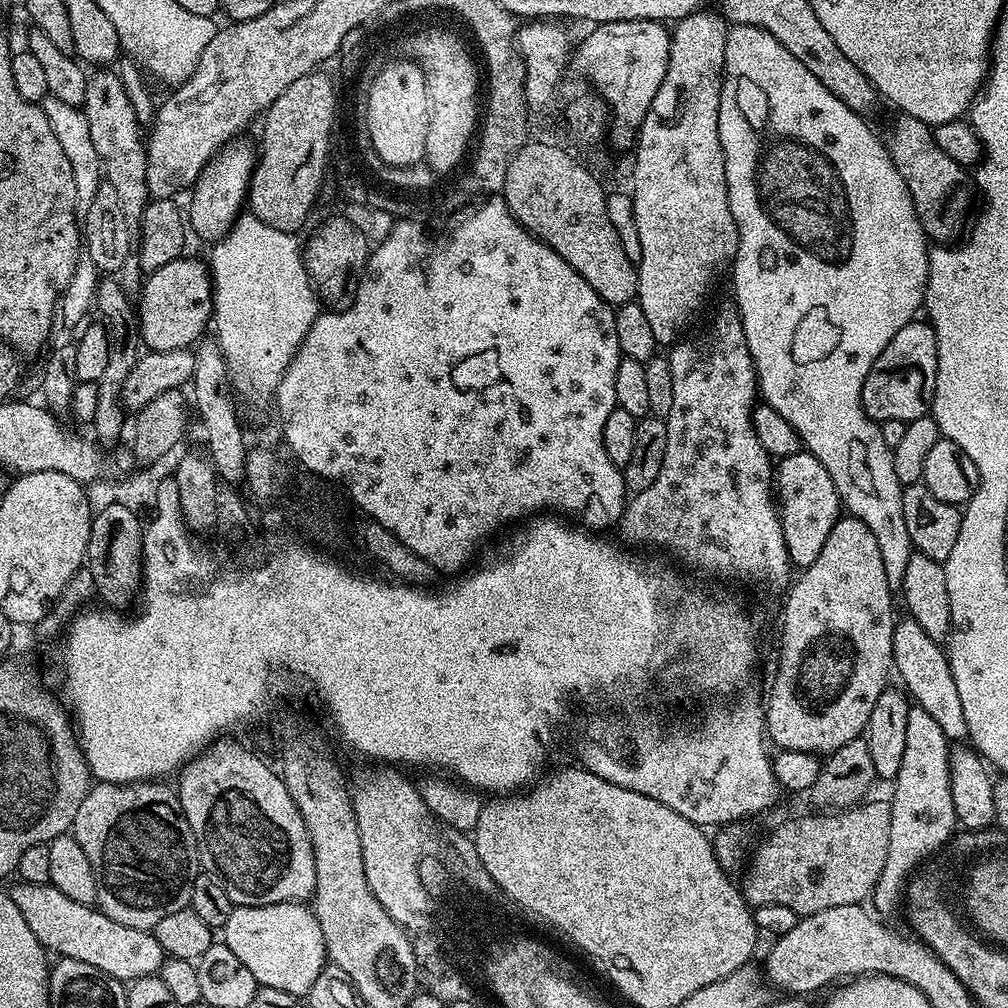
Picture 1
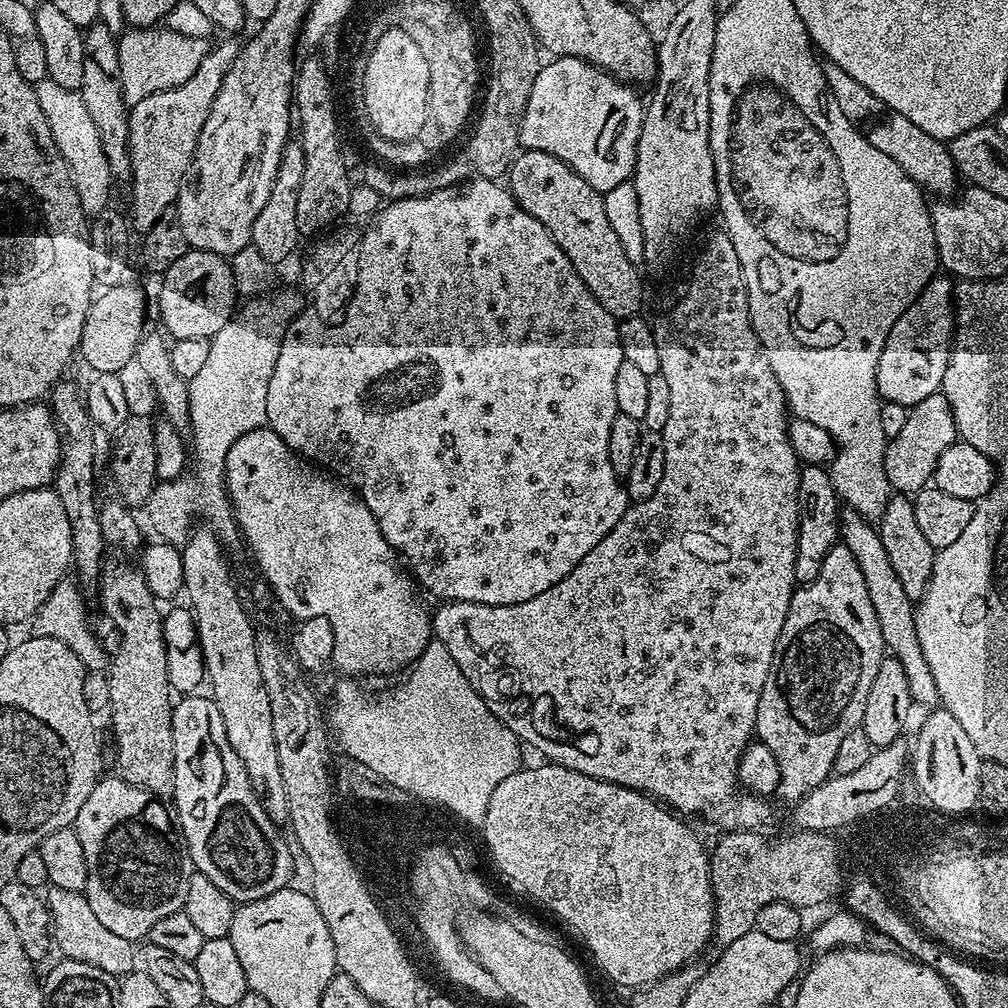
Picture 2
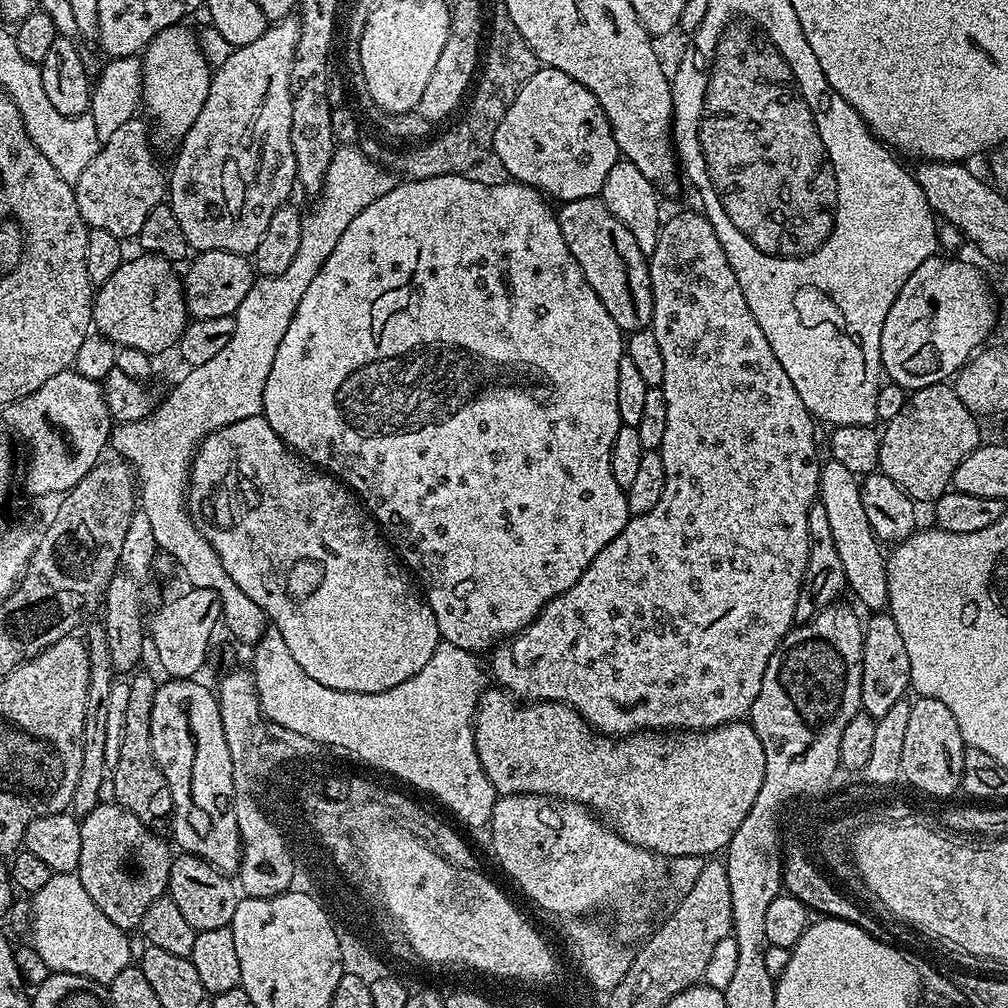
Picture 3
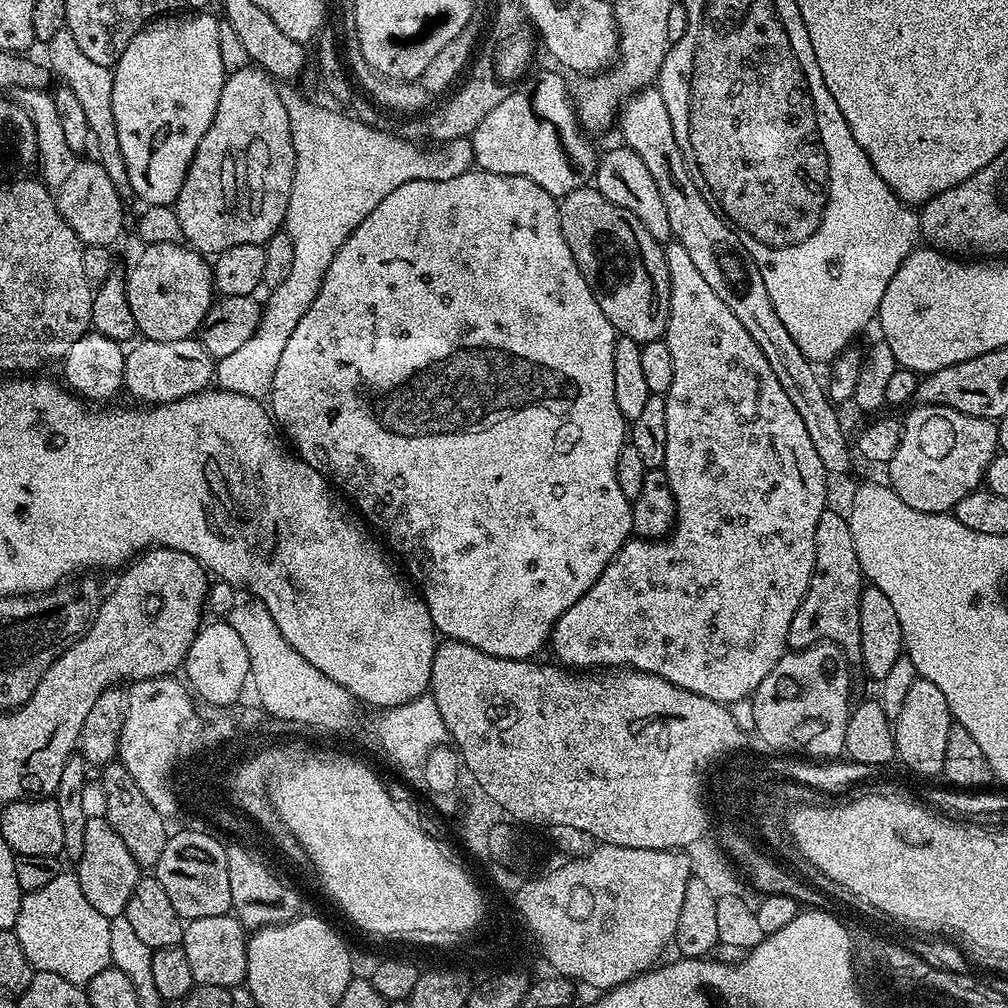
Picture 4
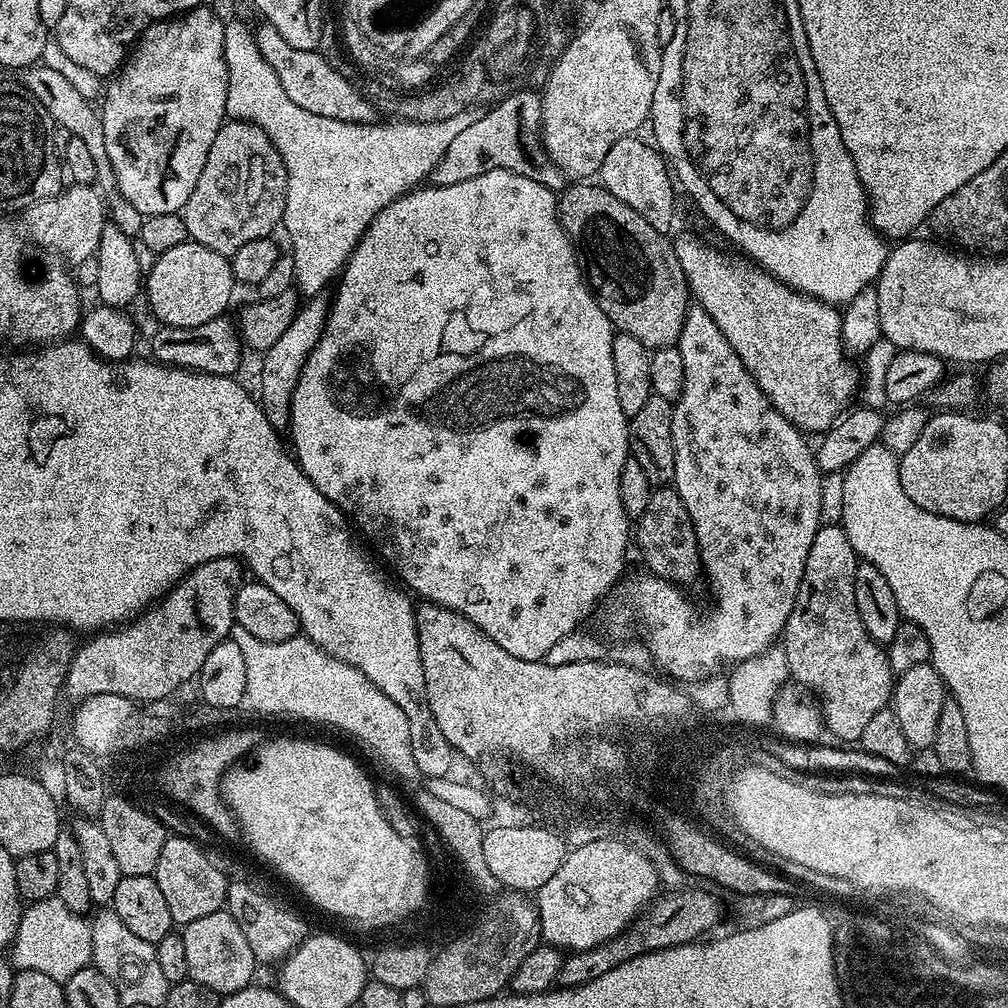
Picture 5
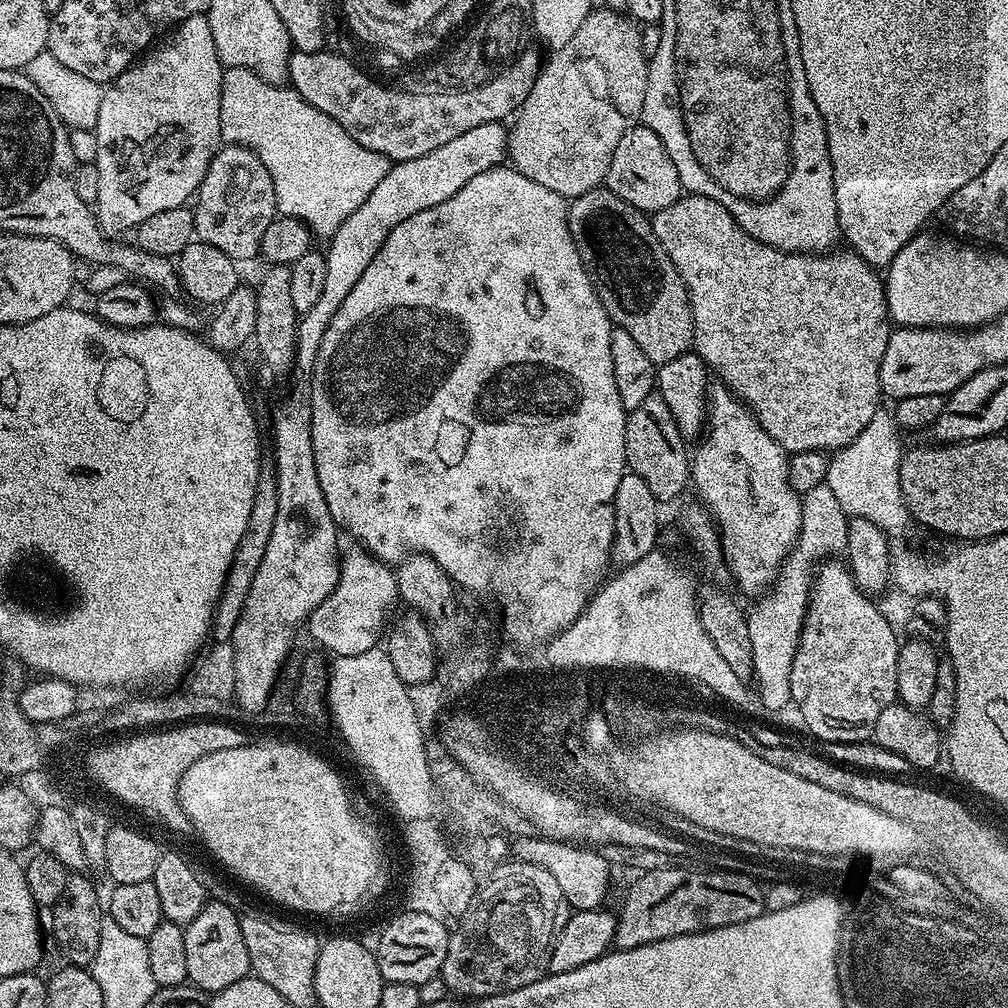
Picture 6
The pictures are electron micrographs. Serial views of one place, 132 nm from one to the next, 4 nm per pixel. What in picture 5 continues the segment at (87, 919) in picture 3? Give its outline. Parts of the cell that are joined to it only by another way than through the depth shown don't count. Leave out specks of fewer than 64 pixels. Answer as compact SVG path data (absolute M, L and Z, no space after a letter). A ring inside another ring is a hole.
M57 897L29 903L20 915L19 928L10 950L10 960L17 971L36 970L63 983L92 959L91 923L71 911Z

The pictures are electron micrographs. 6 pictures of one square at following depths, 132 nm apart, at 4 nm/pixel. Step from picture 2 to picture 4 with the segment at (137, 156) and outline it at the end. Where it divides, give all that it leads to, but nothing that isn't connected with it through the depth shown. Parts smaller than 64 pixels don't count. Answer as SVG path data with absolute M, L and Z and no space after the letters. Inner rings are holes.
M81 159L76 163L70 178L66 178L58 189L56 204L62 218L66 218L80 243L85 246L112 246L124 228L126 204L120 200L109 175L95 159Z

